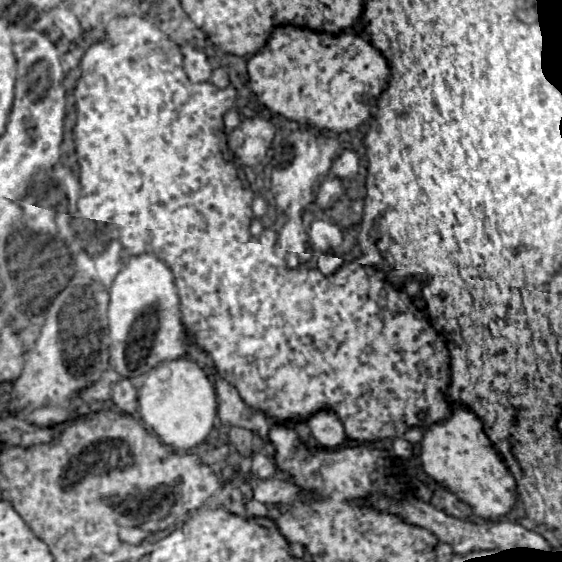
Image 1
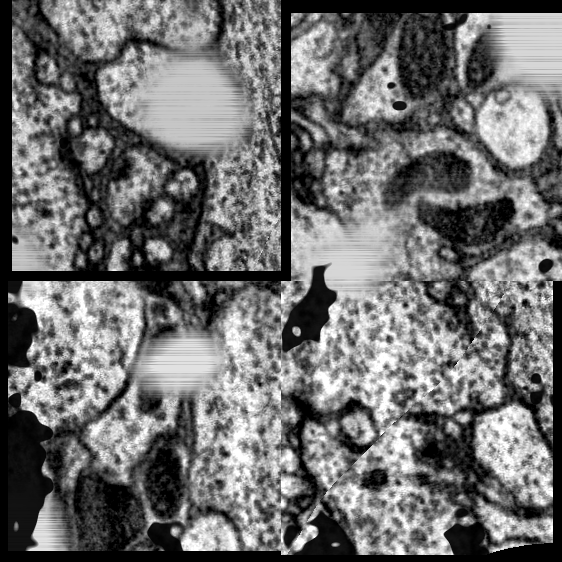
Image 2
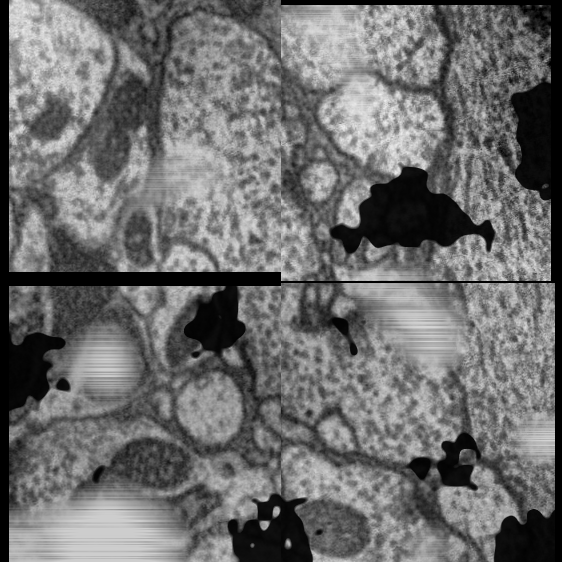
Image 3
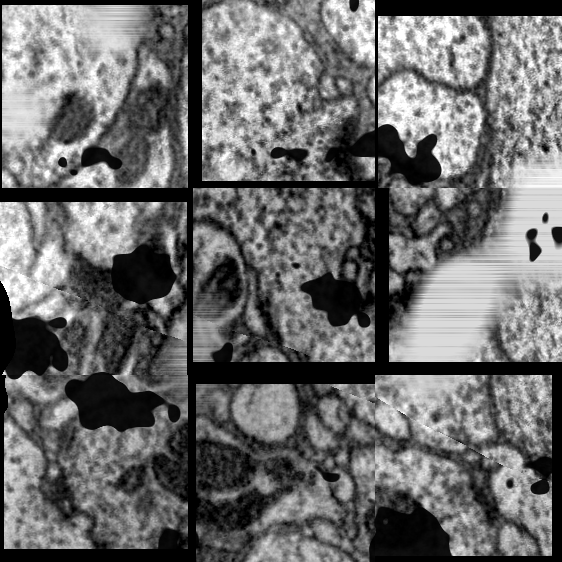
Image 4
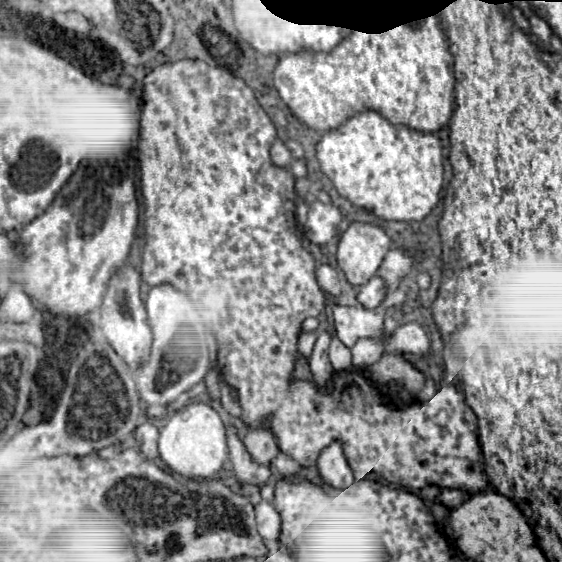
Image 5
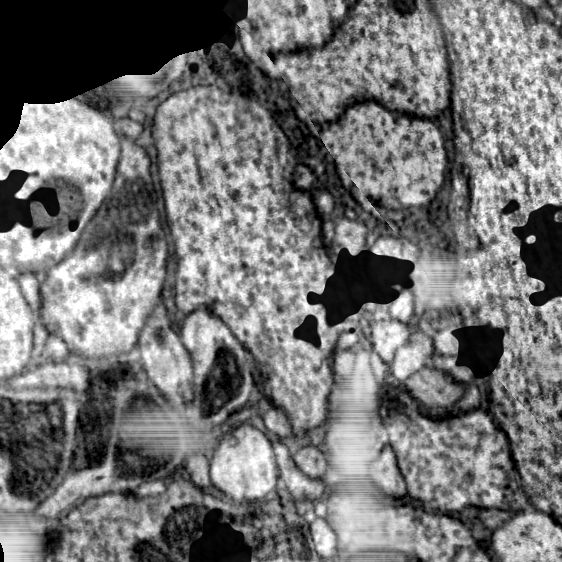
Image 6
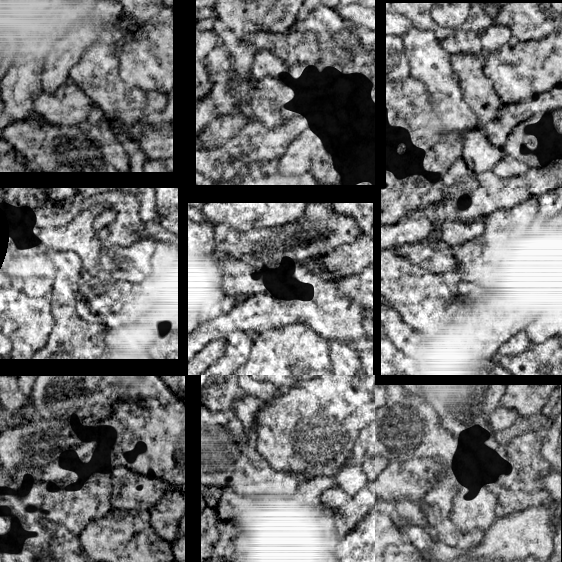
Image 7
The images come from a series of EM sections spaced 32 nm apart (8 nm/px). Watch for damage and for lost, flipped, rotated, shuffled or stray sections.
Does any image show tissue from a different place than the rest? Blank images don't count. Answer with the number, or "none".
7

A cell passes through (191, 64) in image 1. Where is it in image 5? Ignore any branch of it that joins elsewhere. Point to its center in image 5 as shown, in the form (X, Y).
(279, 153)

